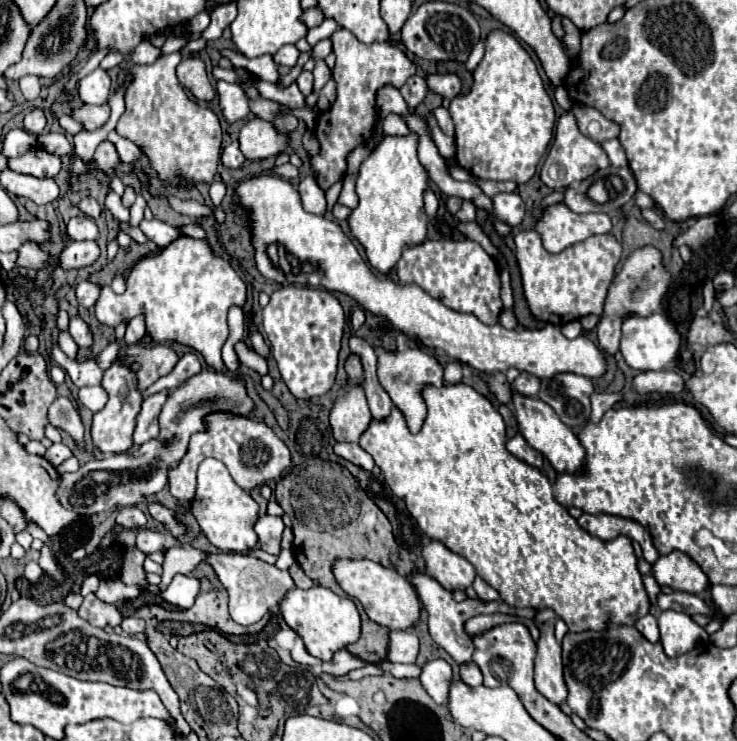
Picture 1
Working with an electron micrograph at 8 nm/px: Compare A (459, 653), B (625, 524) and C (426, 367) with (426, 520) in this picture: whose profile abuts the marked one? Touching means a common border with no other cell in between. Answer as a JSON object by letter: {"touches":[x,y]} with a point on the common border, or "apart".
{"A":{"touches":[517,607]},"B":{"touches":[599,537]},"C":{"touches":[426,409]}}

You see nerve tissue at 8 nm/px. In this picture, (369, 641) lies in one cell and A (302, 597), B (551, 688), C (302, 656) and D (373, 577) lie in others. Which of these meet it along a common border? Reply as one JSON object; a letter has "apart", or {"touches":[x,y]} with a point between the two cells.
{"A":{"touches":[359,634]},"B":"apart","C":"apart","D":{"touches":[378,623]}}

